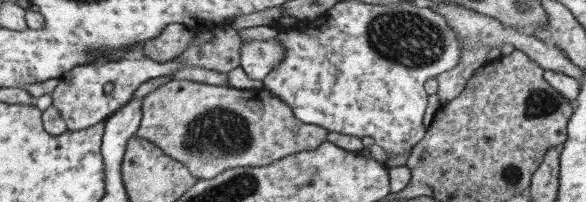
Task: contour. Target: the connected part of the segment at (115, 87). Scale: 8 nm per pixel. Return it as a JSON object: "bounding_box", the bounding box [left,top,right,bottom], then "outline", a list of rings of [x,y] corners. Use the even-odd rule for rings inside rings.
{"bounding_box":[50,56,183,130],"outline":[[[145,56],[108,61],[101,66],[95,66],[90,62],[80,64],[57,78],[57,86],[50,93],[52,107],[57,110],[68,130],[83,130],[103,121],[119,107],[129,102],[133,91],[142,82],[150,78],[158,78],[158,76],[165,79],[167,75],[181,68],[183,68],[182,64],[176,60],[158,63]]]}

